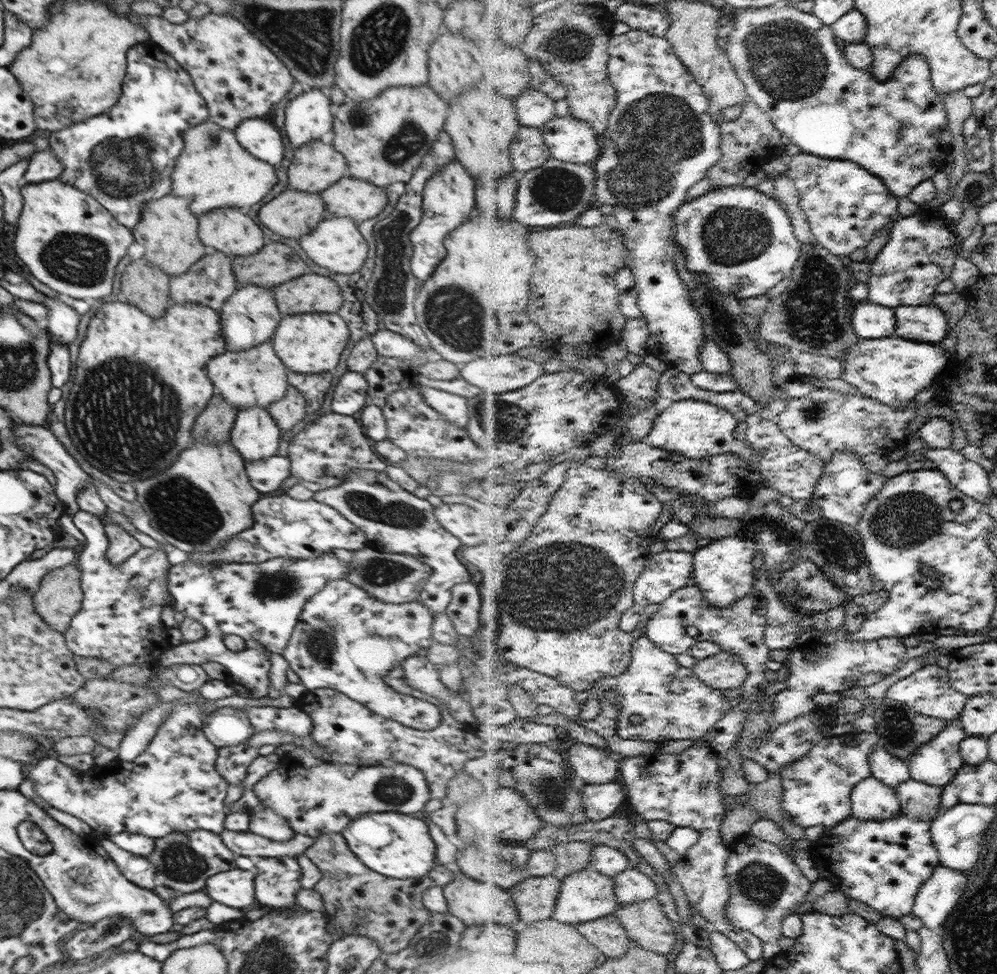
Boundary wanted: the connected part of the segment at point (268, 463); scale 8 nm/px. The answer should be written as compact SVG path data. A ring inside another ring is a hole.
M279 454L255 462L246 461L245 472L252 487L262 496L281 493L284 480L290 477L291 463Z

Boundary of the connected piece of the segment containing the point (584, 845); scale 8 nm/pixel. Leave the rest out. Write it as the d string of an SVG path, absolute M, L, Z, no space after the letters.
M584 841L558 843L554 848L559 860L556 872L551 874L559 880L564 880L574 873L584 870L592 864L595 847Z

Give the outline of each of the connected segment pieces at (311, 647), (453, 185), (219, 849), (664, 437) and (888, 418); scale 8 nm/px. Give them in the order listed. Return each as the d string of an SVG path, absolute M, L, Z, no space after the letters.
M346 579L332 580L307 600L281 655L310 692L315 689L334 689L366 705L373 714L416 730L432 730L443 720L439 708L435 704L403 695L392 689L384 681L384 676L394 668L400 667L401 662L409 656L419 654L423 649L436 643L432 636L433 617L433 612L418 600L402 604L387 603L369 595L366 590L351 584Z
M458 160L442 165L438 171L428 179L423 190L422 218L419 226L410 232L410 242L413 246L411 271L420 282L428 280L430 274L436 270L438 262L446 256L444 237L450 230L458 228L475 209L475 179Z
M207 830L172 832L155 839L154 850L146 857L157 868L157 883L183 893L204 890L210 876L237 868L237 854L230 851L220 835Z
M686 399L673 401L662 413L659 413L656 427L646 440L664 450L680 452L693 460L711 459L722 454L737 453L740 441L736 438L740 420L736 413L712 403L712 401Z
M817 388L808 395L792 399L777 421L796 445L819 455L828 463L849 449L858 457L878 454L888 459L894 450L908 448L912 434L910 428L920 414L920 405L917 399L912 399L908 405L896 407L868 395L862 396L860 392L848 394L842 390Z

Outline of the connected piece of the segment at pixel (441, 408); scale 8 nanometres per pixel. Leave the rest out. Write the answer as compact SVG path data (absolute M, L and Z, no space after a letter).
M419 386L420 393L424 395L424 401L448 422L462 430L466 429L470 415L468 414L468 399L446 391Z

